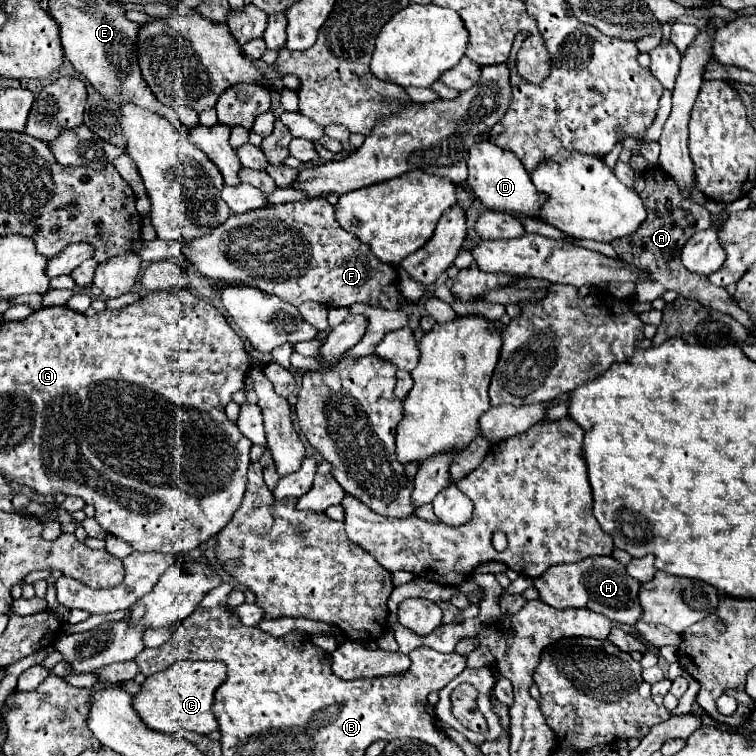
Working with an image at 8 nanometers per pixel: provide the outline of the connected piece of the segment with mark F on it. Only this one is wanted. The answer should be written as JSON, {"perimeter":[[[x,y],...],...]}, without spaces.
{"perimeter":[[[326,198],[232,214],[224,224],[216,226],[212,234],[196,238],[188,246],[182,241],[166,242],[156,238],[146,242],[140,252],[140,258],[150,262],[186,256],[196,270],[208,278],[262,288],[292,306],[314,300],[334,308],[354,302],[384,310],[400,308],[396,268],[380,262],[370,254],[366,244],[342,230],[334,218],[334,206]]]}

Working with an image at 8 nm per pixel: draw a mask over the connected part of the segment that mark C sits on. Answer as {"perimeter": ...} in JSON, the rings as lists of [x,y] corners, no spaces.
{"perimeter":[[[182,660],[146,678],[142,692],[134,698],[134,708],[152,730],[176,734],[178,730],[192,730],[198,734],[210,734],[218,730],[218,720],[212,714],[214,692],[226,680],[224,662],[190,662]]]}

